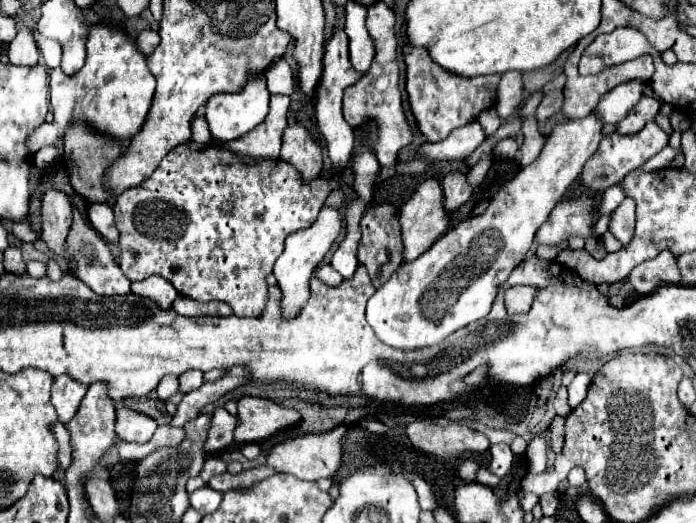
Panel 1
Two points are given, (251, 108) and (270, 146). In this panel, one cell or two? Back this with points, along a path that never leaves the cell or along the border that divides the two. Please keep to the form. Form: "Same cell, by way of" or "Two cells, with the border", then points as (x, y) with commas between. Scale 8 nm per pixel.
Two cells, with the border (224, 144), (243, 138), (246, 134), (251, 133), (253, 129), (256, 129), (256, 126), (264, 122), (269, 112), (271, 95)

